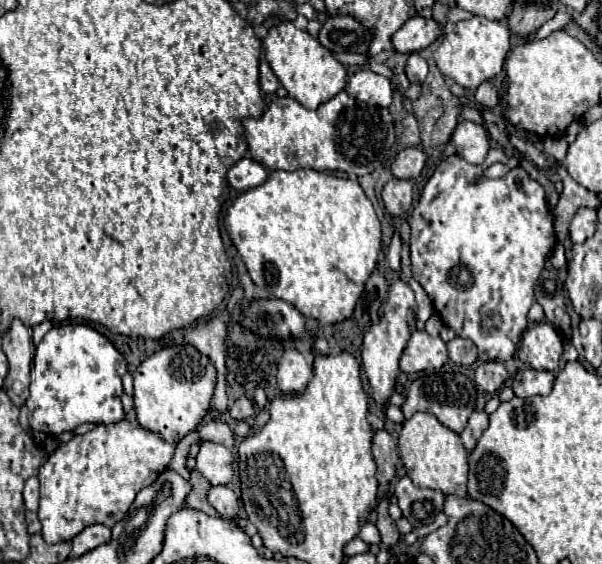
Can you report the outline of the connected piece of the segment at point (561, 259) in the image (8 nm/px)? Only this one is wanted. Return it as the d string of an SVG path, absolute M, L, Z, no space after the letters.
M557 243L557 245L555 245L555 249L553 249L553 253L551 253L551 259L549 259L549 261L551 261L553 269L561 269L561 267L565 267L565 265L567 265L563 243Z

